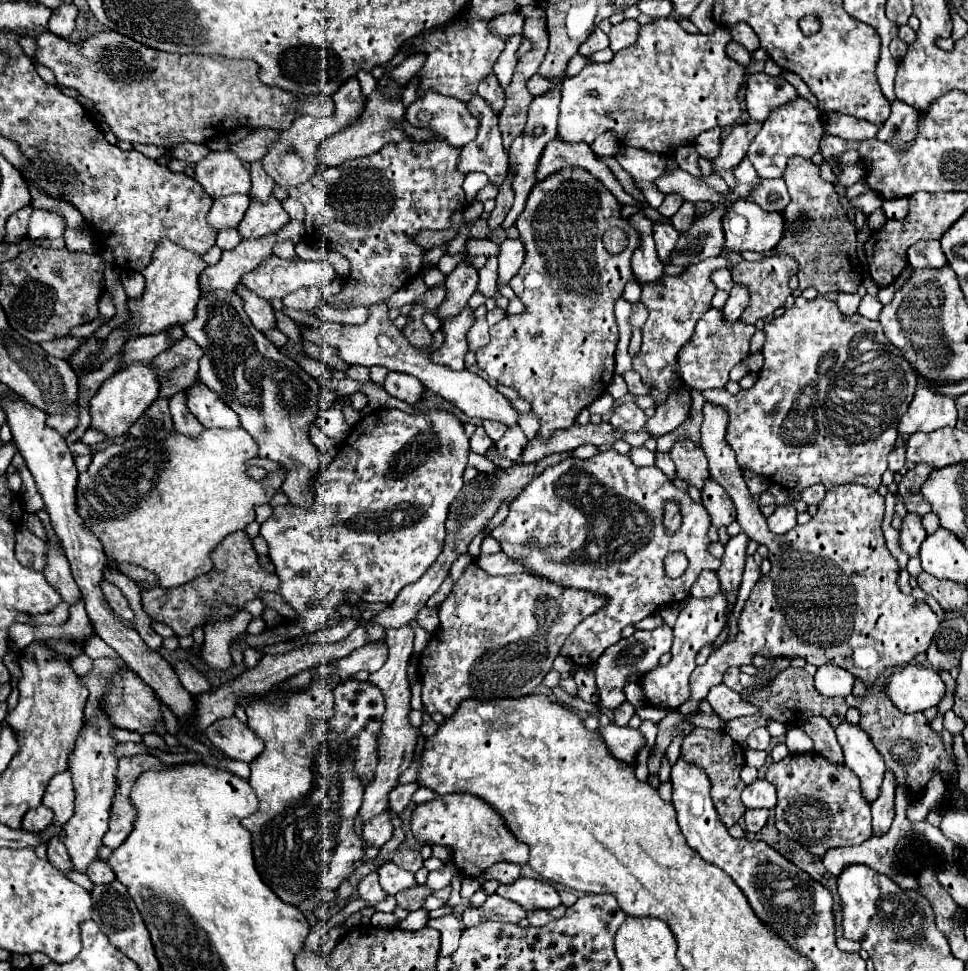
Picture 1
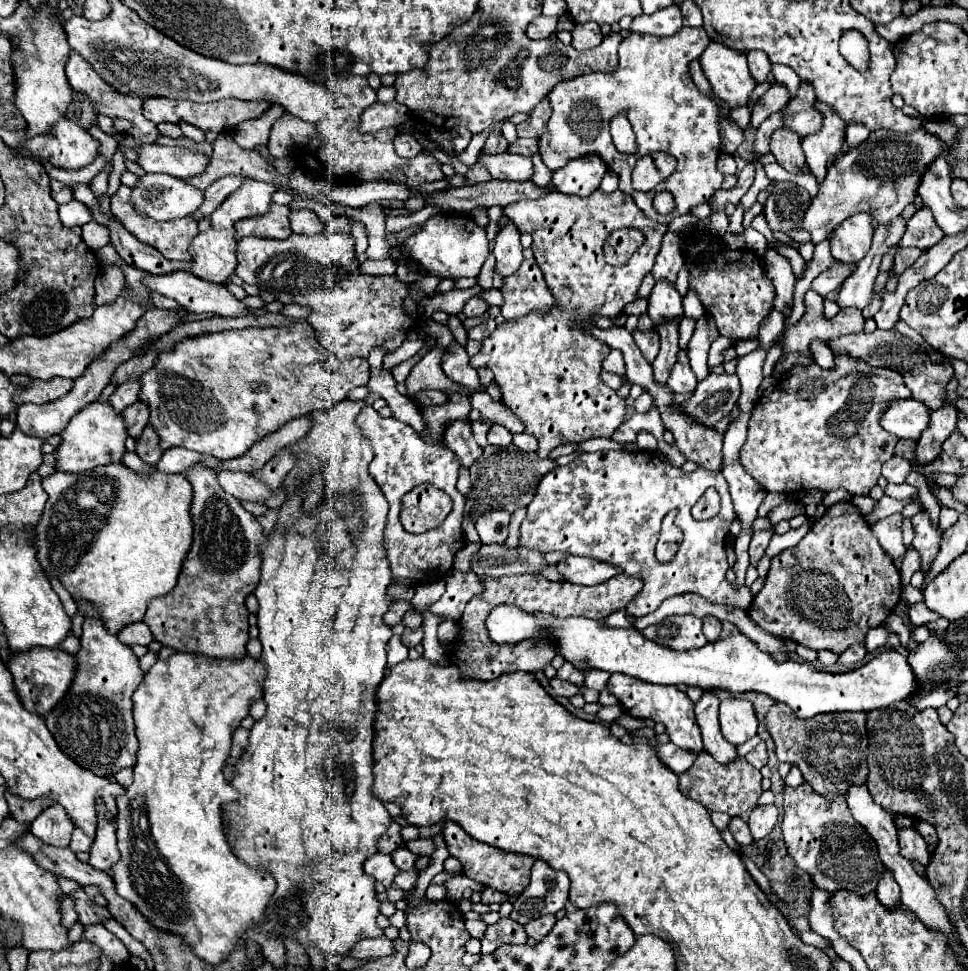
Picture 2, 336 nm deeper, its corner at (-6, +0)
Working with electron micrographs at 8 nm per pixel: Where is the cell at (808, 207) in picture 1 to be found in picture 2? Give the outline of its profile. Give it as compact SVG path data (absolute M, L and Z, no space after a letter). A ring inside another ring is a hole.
M787 128L773 132L771 154L791 174L803 174L803 168L807 168L805 154L801 150L801 138L795 136L795 132L791 132Z

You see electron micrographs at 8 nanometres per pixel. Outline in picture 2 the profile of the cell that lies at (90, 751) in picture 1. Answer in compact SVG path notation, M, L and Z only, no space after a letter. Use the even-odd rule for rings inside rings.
M75 828L73 830L73 838L71 838L71 844L69 844L69 848L73 852L89 852L91 844L93 844L93 838L87 836L81 828Z

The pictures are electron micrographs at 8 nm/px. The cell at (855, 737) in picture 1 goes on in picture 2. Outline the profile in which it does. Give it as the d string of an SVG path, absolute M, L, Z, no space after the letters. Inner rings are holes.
M911 824L907 828L901 828L897 832L897 836L899 836L899 852L901 852L901 856L905 856L907 860L917 860L923 866L929 864L929 858L931 858L929 846L923 840L923 836L919 836L919 832L915 832L915 824Z

